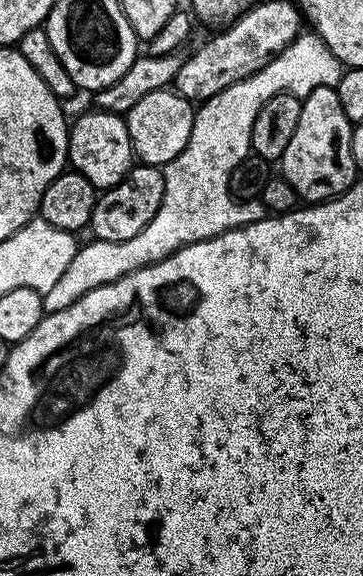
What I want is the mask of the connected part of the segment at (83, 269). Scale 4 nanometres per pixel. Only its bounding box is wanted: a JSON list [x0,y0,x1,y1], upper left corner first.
[42,33,344,314]

